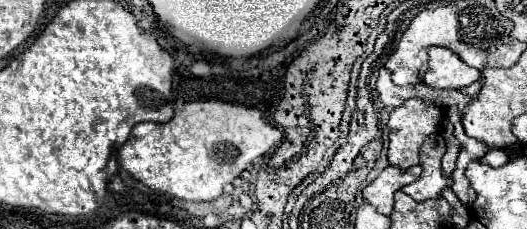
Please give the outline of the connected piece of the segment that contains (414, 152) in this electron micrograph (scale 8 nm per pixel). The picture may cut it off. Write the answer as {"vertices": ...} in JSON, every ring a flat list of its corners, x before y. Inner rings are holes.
{"vertices":[[417,98,407,100,401,108,395,108,389,116,389,164,407,170,419,164,419,148,423,140,437,132,445,114,433,104,425,104]]}

